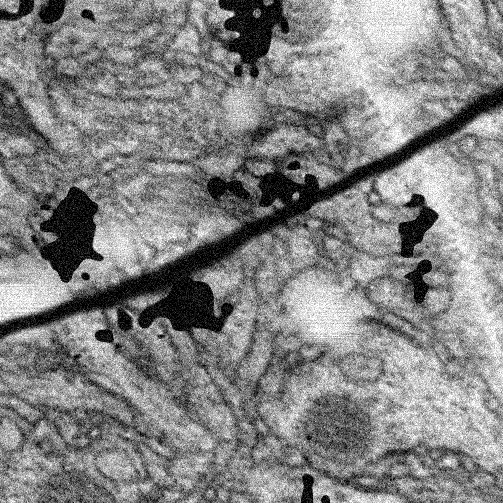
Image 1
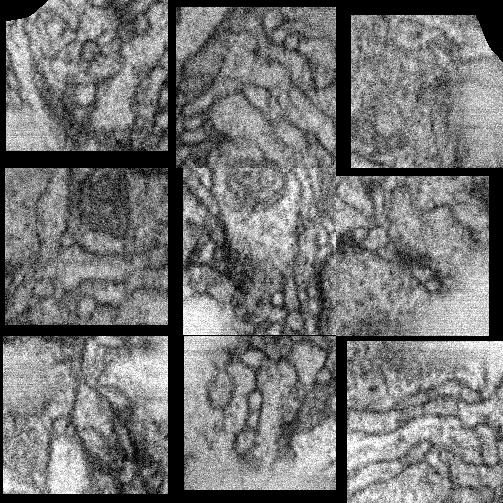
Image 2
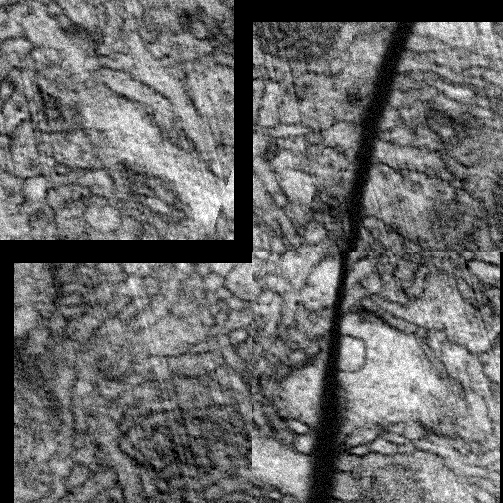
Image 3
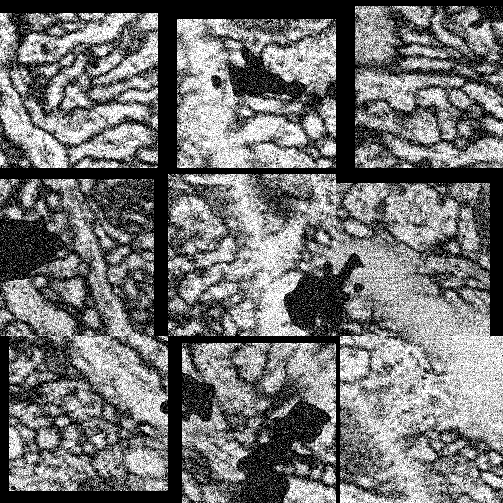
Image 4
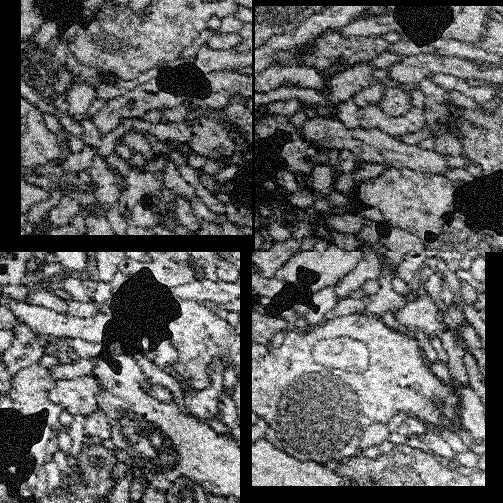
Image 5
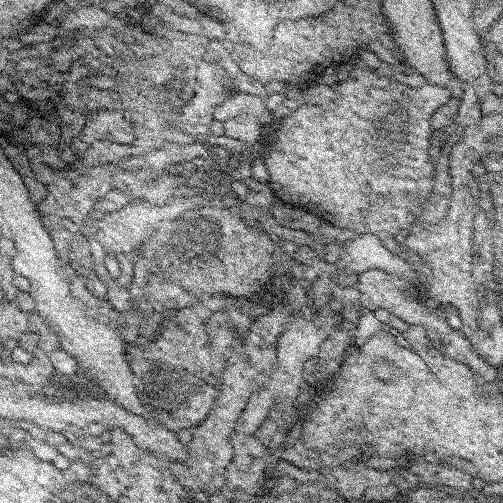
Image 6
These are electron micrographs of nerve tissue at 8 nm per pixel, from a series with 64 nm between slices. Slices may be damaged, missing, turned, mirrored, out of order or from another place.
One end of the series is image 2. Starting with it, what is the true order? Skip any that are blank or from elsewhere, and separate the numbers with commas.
2, 6, 1, 4, 3, 5

